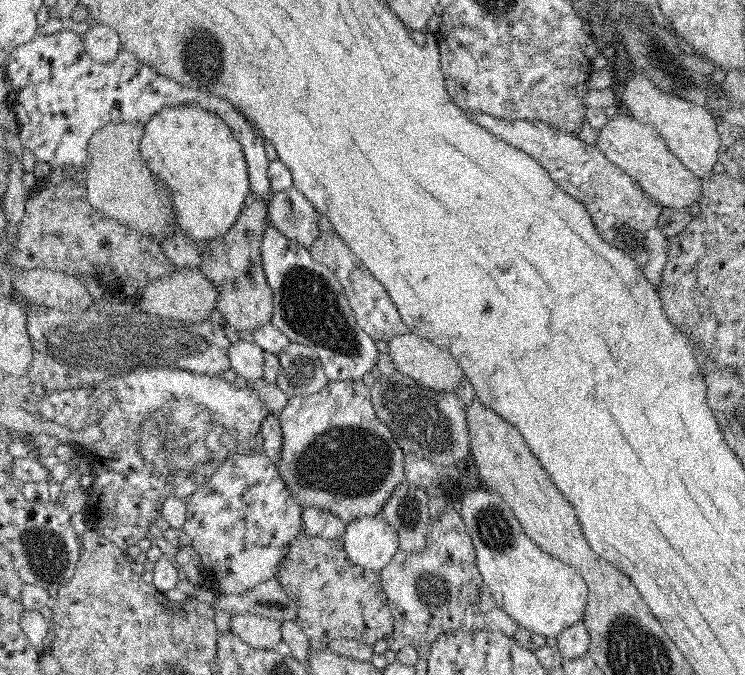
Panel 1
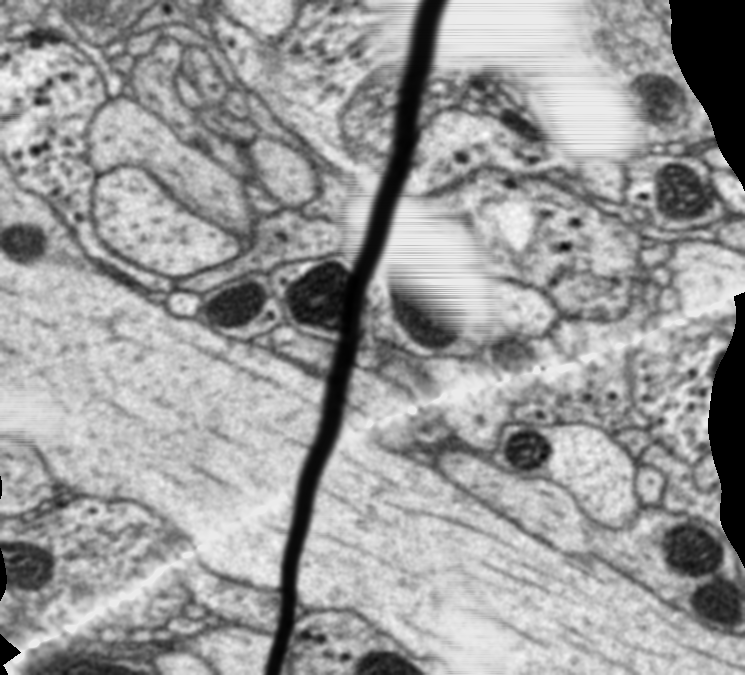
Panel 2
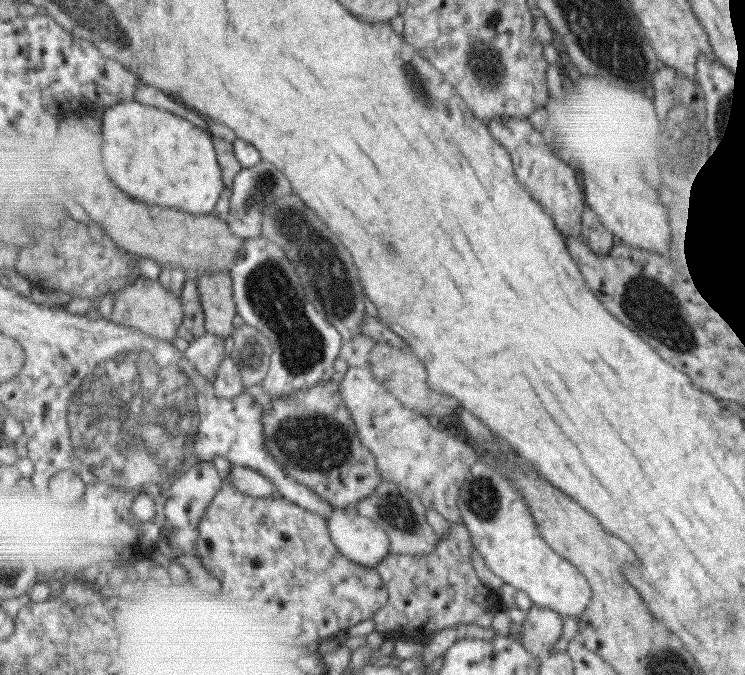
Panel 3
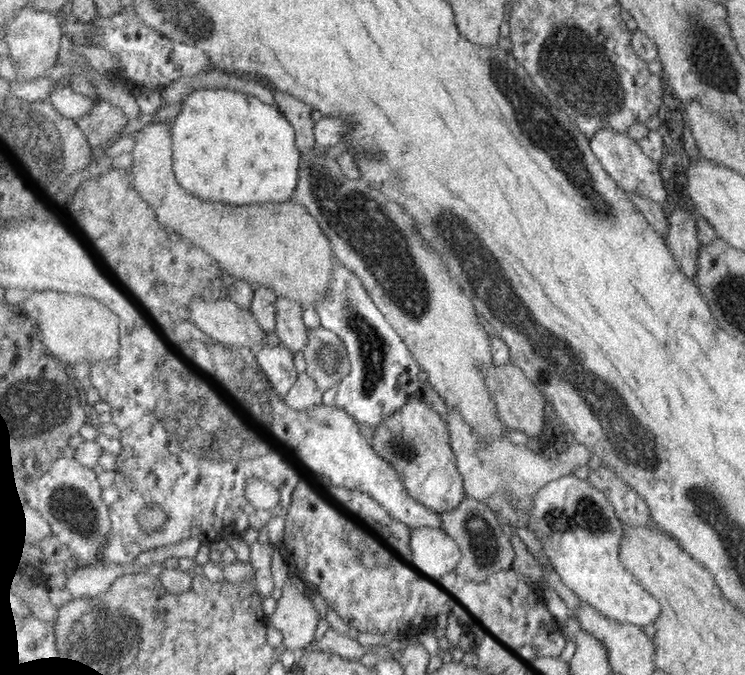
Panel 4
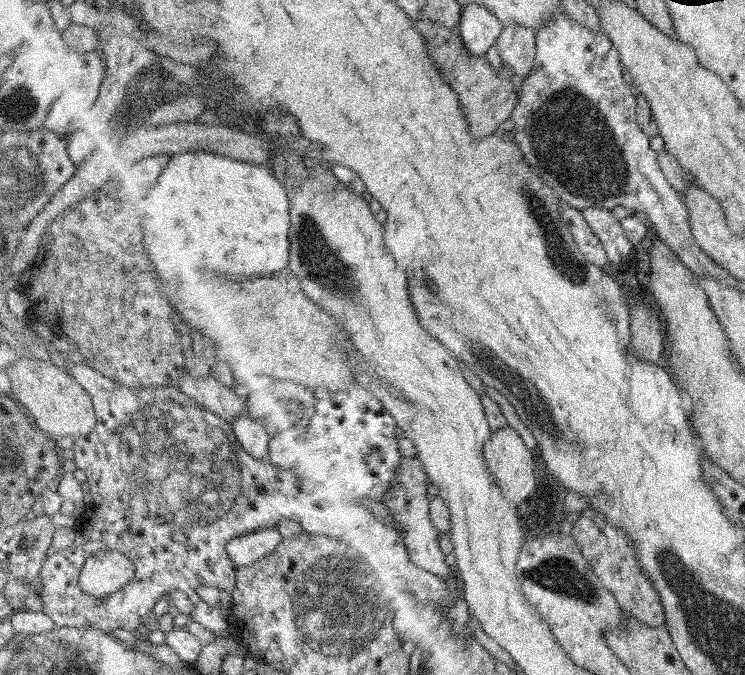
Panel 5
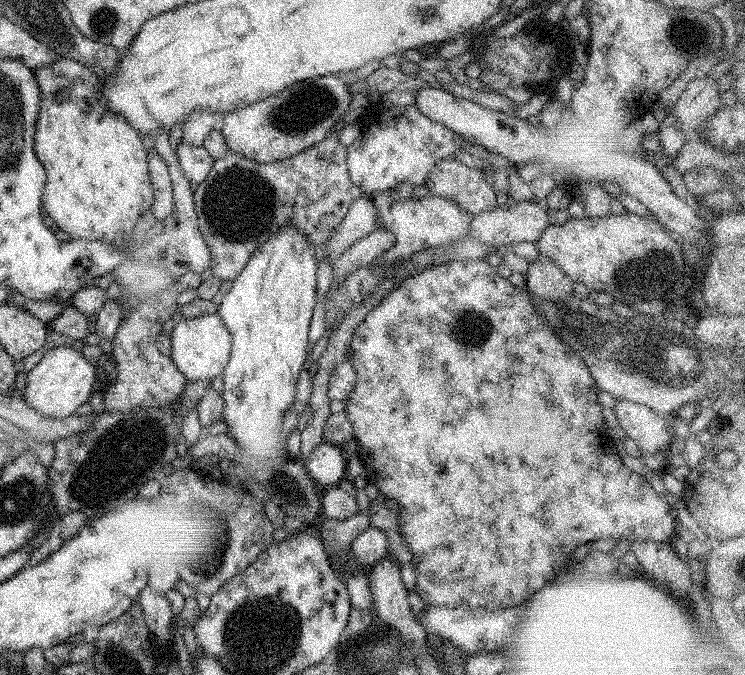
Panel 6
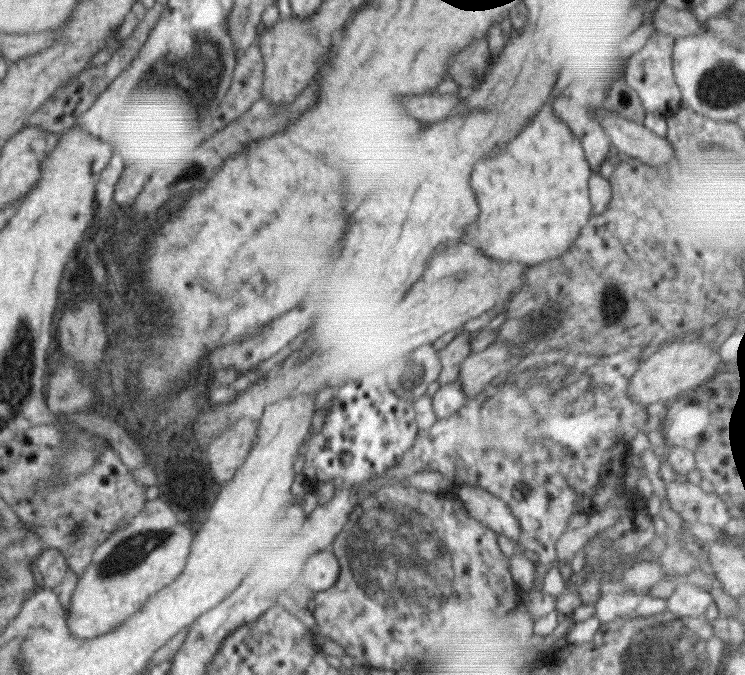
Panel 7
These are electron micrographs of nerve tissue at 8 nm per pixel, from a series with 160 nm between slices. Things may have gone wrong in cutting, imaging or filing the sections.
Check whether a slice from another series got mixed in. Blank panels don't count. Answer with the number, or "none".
6

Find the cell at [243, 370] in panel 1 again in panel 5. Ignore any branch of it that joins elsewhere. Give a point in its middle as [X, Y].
[253, 438]

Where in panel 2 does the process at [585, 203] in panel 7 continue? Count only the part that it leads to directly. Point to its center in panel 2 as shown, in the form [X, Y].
[136, 217]

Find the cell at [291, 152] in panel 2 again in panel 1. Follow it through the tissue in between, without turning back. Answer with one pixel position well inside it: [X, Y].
[189, 297]

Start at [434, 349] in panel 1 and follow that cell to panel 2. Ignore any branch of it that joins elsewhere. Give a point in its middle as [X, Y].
[378, 399]

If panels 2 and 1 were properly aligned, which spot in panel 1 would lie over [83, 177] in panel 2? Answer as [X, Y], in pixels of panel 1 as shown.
[142, 115]

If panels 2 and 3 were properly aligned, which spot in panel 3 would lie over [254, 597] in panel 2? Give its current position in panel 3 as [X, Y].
[539, 178]

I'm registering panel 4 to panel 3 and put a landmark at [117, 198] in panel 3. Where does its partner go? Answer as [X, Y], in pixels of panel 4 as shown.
[182, 182]

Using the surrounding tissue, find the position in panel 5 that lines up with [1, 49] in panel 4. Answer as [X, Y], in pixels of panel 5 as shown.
[7, 75]

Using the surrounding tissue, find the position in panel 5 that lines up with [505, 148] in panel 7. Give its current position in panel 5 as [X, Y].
[255, 189]

